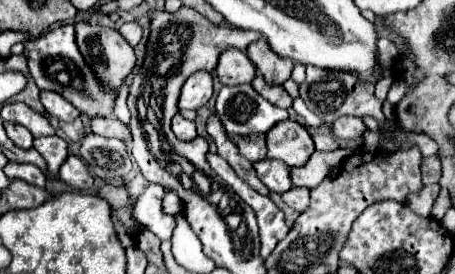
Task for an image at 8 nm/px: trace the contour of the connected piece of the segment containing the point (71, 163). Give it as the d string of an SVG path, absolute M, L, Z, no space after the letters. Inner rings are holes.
M70 155L70 157L62 163L58 175L60 175L60 179L62 179L66 185L70 185L70 187L74 187L74 189L90 189L92 183L94 183L94 179L90 177L90 173L88 173L86 165L82 163L82 159L78 159L78 157L74 157L74 155Z

